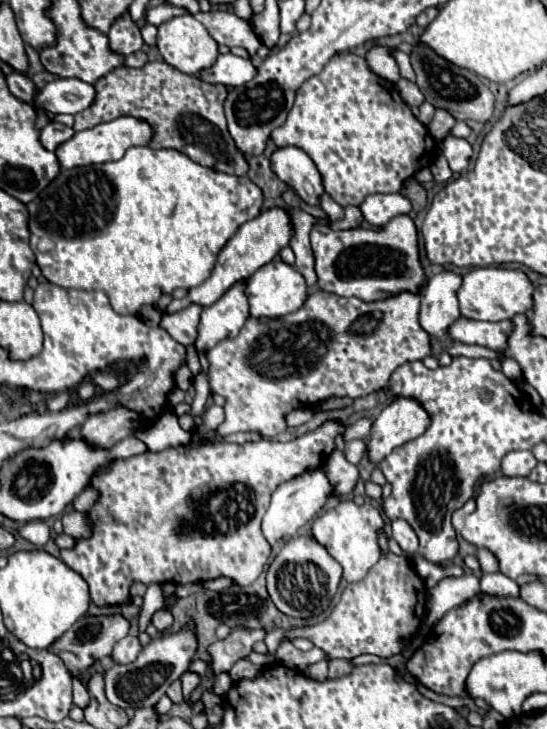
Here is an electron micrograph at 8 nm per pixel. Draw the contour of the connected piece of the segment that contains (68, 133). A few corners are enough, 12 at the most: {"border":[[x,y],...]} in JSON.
{"border":[[52,120],[40,132],[40,142],[54,152],[74,136],[74,130]]}

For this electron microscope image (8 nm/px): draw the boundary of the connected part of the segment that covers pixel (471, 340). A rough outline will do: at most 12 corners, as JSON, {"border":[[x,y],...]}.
{"border":[[458,318],[450,336],[464,344],[502,352],[512,322]]}

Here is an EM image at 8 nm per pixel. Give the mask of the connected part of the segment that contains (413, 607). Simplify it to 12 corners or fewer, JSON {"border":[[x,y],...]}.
{"border":[[392,552],[348,584],[322,624],[272,630],[304,636],[326,660],[390,658],[418,632],[426,586]]}

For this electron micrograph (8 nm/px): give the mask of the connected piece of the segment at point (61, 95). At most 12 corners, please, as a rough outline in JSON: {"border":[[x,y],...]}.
{"border":[[80,78],[48,82],[34,108],[78,114],[96,100],[96,88]]}

